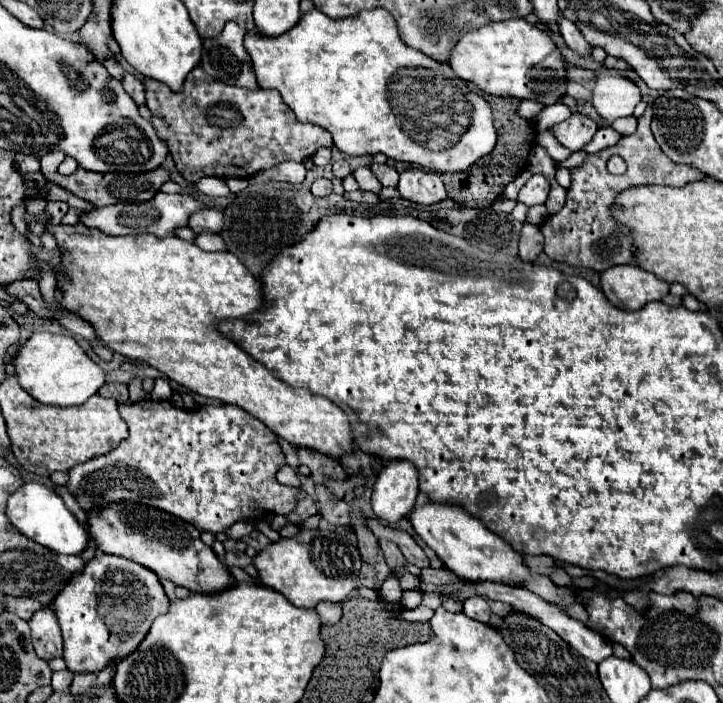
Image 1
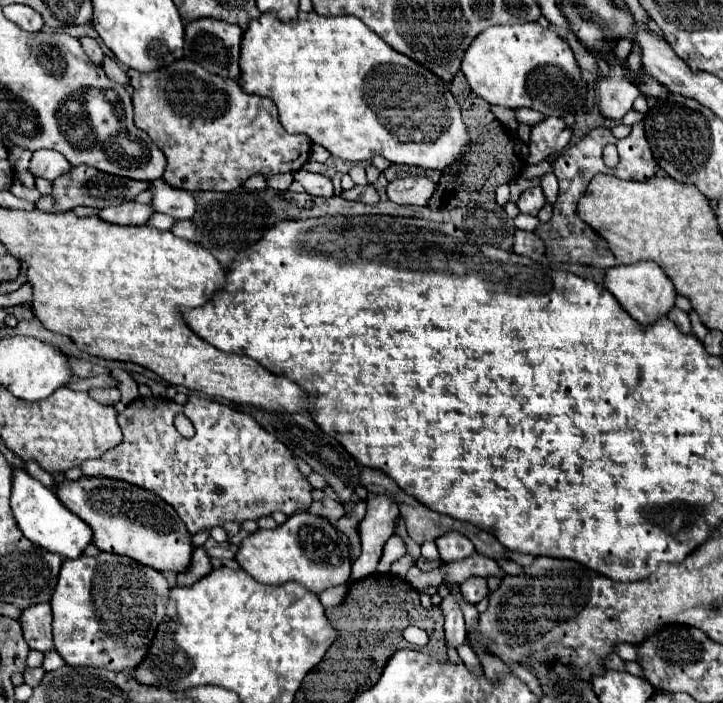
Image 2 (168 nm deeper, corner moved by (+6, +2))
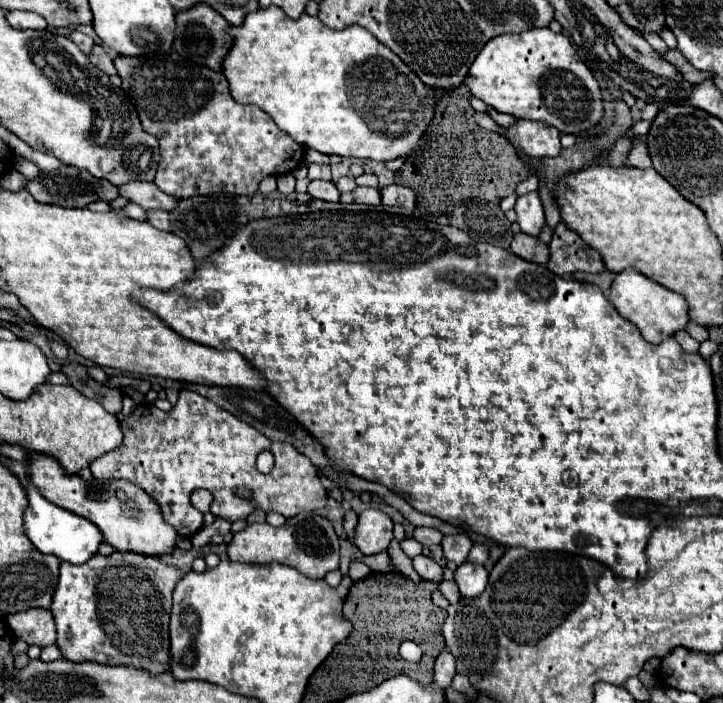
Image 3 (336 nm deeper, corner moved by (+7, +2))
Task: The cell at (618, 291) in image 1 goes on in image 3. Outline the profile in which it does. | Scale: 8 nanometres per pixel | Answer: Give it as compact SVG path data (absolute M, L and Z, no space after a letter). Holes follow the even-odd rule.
M634 267L624 269L622 273L616 275L616 279L612 281L610 301L618 309L618 313L630 323L634 323L640 329L642 337L650 343L660 343L668 335L674 335L676 331L684 329L688 323L688 307L686 307L684 297L648 279Z

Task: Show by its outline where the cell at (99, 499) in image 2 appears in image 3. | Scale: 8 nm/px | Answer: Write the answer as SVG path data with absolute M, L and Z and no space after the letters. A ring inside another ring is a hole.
M30 453L26 465L30 467L30 477L34 477L34 485L42 491L42 495L48 501L96 523L96 527L100 527L104 535L104 543L112 545L116 551L132 551L162 557L176 547L176 529L170 523L166 523L160 505L154 499L150 499L150 495L146 495L146 491L138 485L126 479L82 481L78 475L62 471L62 467L54 463L52 457L38 453Z

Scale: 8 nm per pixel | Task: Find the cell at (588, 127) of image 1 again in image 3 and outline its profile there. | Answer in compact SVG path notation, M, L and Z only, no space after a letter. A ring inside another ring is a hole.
M518 119L508 127L510 141L530 157L556 157L560 153L560 131L542 121Z

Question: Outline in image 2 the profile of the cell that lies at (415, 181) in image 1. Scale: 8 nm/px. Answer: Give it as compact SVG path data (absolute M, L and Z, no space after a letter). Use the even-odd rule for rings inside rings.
M405 177L389 183L387 197L397 205L427 205L435 183L427 177Z

